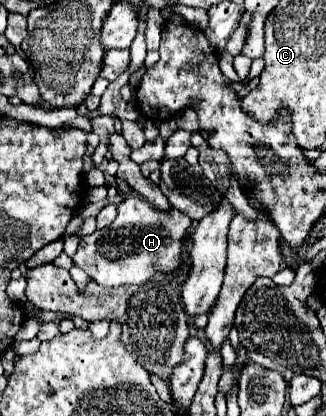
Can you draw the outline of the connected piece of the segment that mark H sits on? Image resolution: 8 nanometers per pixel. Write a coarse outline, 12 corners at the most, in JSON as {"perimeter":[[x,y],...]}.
{"perimeter":[[131,195],[73,263],[103,287],[183,267],[191,219]]}

